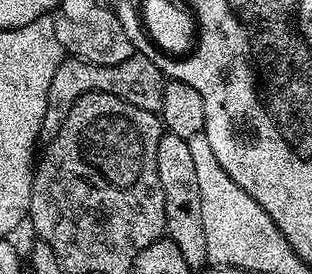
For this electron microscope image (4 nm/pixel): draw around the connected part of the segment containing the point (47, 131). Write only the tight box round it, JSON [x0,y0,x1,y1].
[40,53,166,141]

